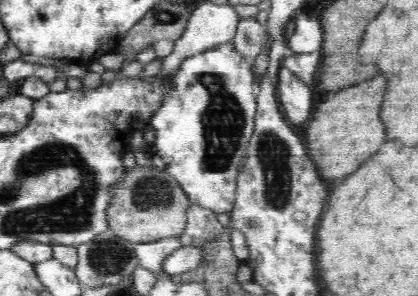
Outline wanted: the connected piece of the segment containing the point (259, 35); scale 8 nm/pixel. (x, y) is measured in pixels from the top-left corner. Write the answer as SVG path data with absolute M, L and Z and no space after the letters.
M241 18L230 43L240 55L254 62L264 52L265 29L261 18Z

